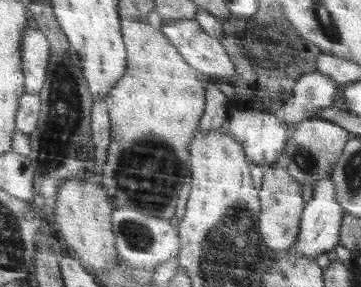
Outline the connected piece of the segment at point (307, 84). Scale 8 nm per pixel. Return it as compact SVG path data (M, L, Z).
M316 70L301 78L294 86L293 96L283 105L287 125L299 126L304 121L314 119L318 112L333 107L339 90L343 86L337 80Z

